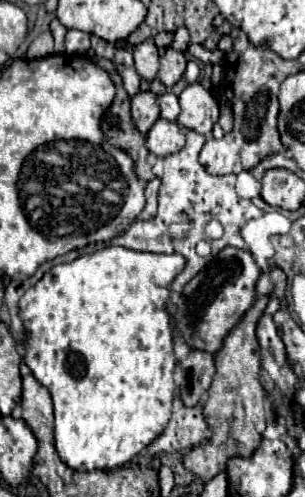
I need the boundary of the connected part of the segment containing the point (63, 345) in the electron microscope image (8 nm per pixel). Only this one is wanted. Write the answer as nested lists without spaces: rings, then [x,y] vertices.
[[[106,246],[92,254],[84,254],[72,262],[52,266],[50,272],[44,274],[36,286],[30,286],[20,298],[18,316],[26,328],[24,360],[30,366],[34,378],[42,386],[46,386],[52,396],[56,450],[62,462],[68,464],[70,468],[80,470],[80,472],[90,472],[90,470],[112,470],[112,468],[124,466],[164,432],[170,412],[172,412],[172,398],[176,390],[176,382],[174,382],[176,358],[174,358],[172,326],[170,326],[170,316],[166,312],[166,302],[170,298],[170,284],[184,270],[184,266],[186,266],[186,258],[182,254],[154,254],[154,252],[136,252],[136,250],[122,248],[122,246]]]

